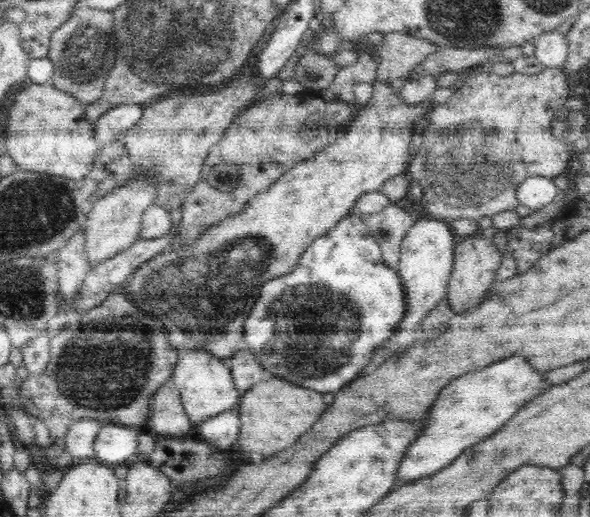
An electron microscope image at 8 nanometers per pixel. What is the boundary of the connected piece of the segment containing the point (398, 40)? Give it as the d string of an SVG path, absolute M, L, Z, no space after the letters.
M401 32L385 34L381 46L374 50L378 62L376 78L400 84L401 79L410 75L410 70L437 50L439 47L420 37Z

